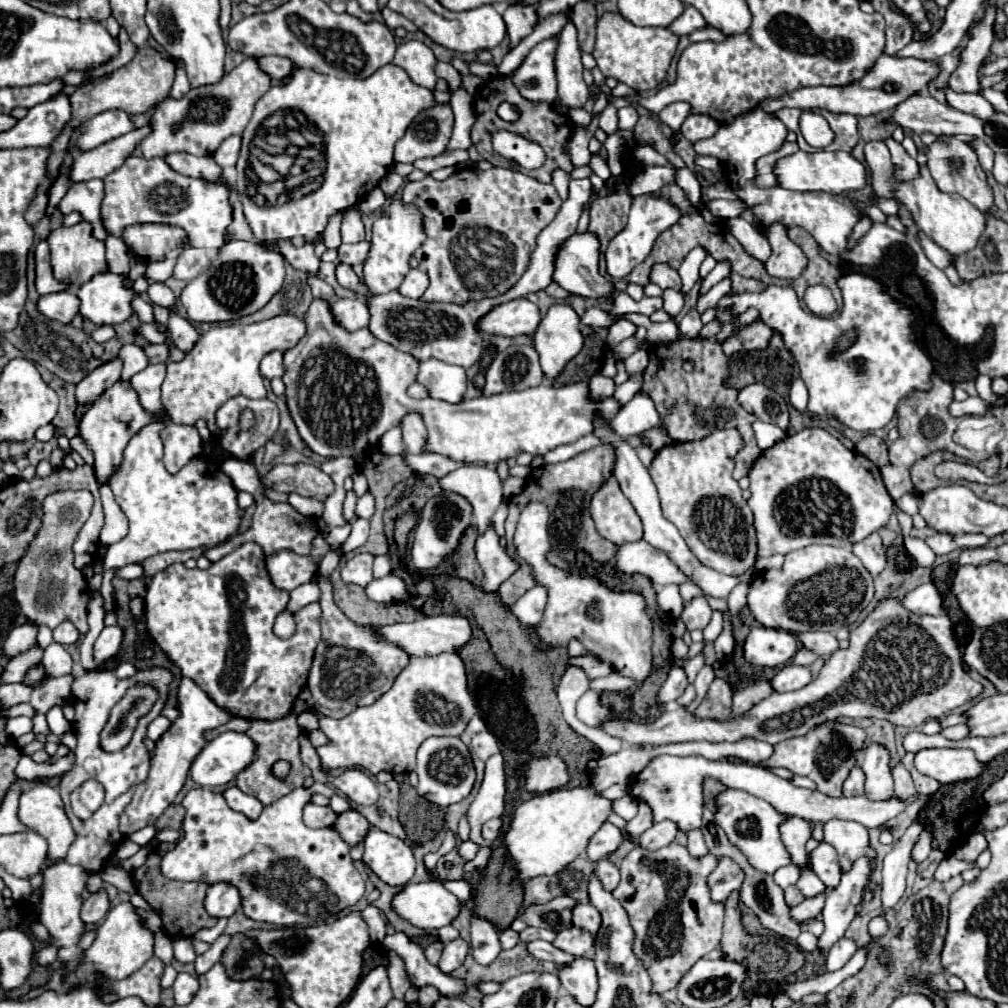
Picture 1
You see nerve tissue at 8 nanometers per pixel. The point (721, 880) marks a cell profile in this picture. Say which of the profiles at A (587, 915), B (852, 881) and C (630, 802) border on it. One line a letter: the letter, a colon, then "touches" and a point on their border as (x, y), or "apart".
A: apart
B: apart
C: apart

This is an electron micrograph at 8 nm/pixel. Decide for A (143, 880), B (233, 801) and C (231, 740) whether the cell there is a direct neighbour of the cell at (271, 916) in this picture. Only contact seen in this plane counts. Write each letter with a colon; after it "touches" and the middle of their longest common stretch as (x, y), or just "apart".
A: touches (178, 879)
B: touches (241, 812)
C: touches (204, 786)

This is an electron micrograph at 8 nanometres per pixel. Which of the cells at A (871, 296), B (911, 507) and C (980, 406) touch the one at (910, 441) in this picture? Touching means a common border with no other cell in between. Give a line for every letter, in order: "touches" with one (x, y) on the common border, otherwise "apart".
A: touches (917, 392)
B: touches (905, 493)
C: touches (949, 410)

